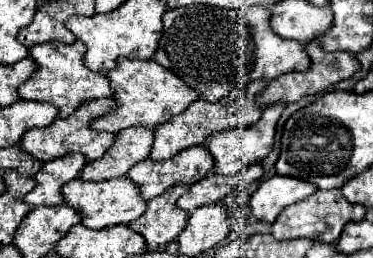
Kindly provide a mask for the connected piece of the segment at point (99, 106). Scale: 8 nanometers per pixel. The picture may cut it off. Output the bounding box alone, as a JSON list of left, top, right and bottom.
[20,99,116,163]

